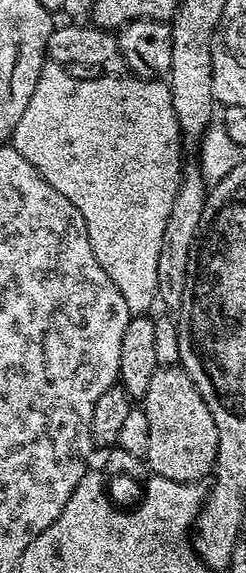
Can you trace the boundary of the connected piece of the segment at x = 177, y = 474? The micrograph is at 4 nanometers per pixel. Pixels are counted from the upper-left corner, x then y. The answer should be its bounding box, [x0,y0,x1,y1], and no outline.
[144,365,218,483]

